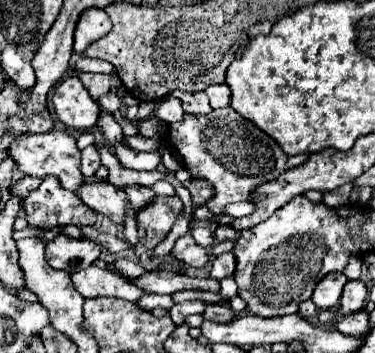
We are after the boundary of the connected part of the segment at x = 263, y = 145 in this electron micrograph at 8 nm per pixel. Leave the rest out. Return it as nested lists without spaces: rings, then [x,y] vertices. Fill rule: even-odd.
[[[223,107],[213,111],[207,117],[185,115],[183,123],[173,123],[165,136],[170,148],[183,157],[185,169],[193,177],[201,177],[209,181],[209,185],[217,187],[215,197],[205,205],[213,215],[223,215],[225,207],[235,201],[251,201],[253,189],[261,183],[275,181],[281,173],[305,163],[309,159],[303,155],[287,155],[267,133],[255,127],[251,121],[243,119],[235,109]]]

